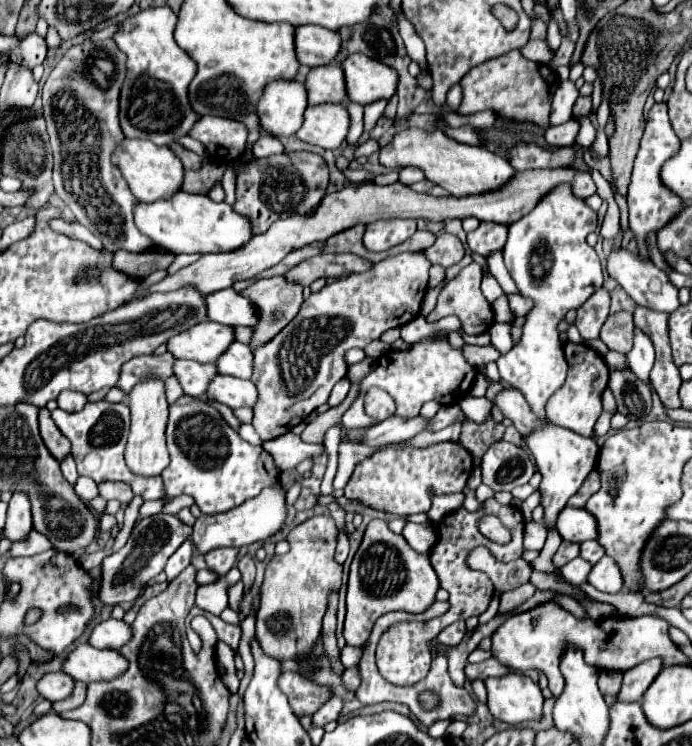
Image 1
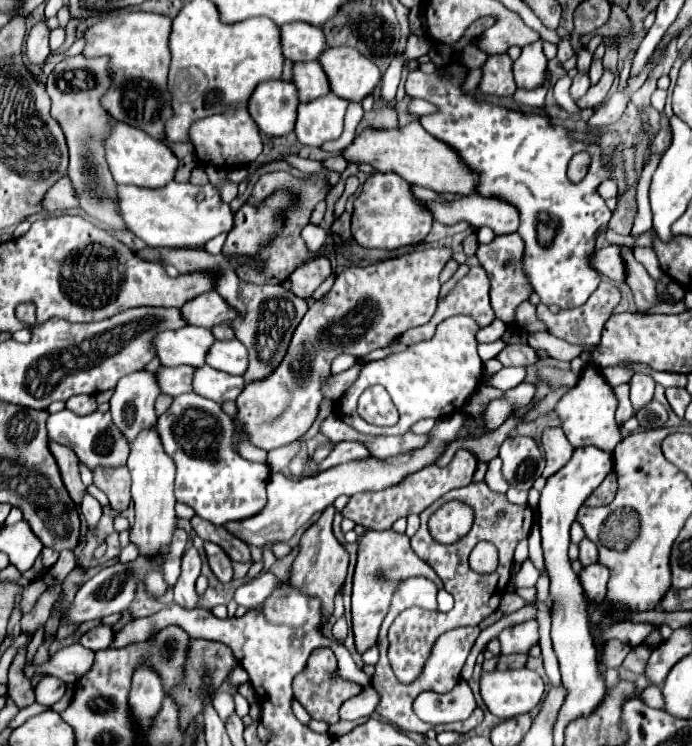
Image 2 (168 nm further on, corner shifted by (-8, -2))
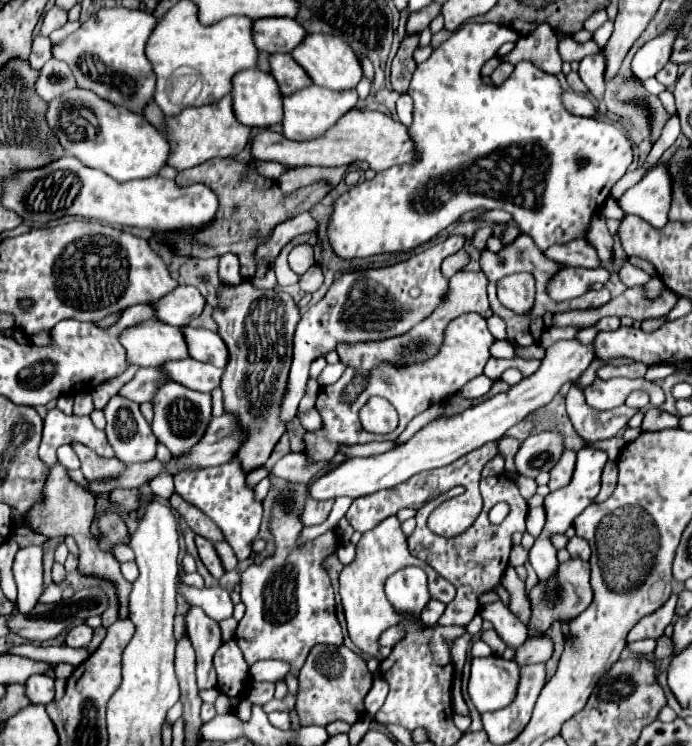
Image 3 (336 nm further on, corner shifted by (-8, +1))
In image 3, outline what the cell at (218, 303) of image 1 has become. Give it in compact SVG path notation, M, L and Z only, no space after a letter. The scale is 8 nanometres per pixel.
M180 286L162 296L160 300L152 302L156 320L170 324L170 326L184 326L192 318L200 316L204 308L204 296L194 286Z

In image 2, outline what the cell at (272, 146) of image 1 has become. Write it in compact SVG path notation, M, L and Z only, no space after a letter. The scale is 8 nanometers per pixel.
M350 103L350 107L348 107L344 119L344 133L342 133L342 137L336 139L336 141L328 141L328 143L324 143L320 149L324 149L324 151L346 149L346 147L350 145L350 141L353 141L355 138L356 129L358 123L360 123L360 119L362 119L362 115L364 115L362 105L360 105L360 103Z

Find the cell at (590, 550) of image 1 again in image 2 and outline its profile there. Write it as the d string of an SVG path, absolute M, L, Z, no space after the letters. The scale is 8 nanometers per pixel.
M584 539L580 543L580 561L582 561L582 565L598 563L598 549L590 539Z

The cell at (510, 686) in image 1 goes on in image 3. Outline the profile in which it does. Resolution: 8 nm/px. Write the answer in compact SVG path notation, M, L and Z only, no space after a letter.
M498 656L472 658L468 694L478 712L504 708L516 696L518 664Z

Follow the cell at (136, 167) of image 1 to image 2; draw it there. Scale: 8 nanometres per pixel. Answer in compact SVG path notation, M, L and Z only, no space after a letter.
M126 123L112 125L112 133L106 139L106 155L108 155L110 171L116 177L116 183L122 183L122 185L162 189L176 177L178 159L170 151L170 147L164 141L144 135L144 131L136 131L136 127L128 127Z

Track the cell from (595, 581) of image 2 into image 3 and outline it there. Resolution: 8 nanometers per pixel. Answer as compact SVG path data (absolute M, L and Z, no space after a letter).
M584 560L562 562L548 582L538 582L530 590L528 600L530 600L530 610L532 610L532 616L528 622L530 630L546 632L554 622L576 618L592 602L592 588L590 588L590 580L588 580L588 562L584 562Z

